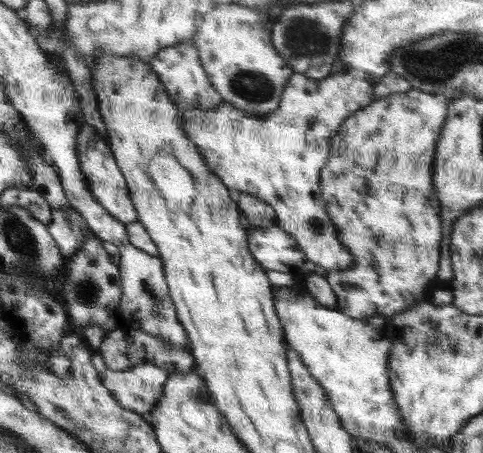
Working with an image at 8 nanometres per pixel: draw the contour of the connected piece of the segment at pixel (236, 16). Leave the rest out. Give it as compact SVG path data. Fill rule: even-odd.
M222 4L204 15L191 38L203 69L222 100L248 115L267 115L278 108L292 67L272 46L273 16L237 4Z

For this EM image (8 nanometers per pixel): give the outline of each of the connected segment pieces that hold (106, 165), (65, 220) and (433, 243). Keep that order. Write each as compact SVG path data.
M85 122L79 131L76 146L78 146L79 161L83 169L84 178L87 179L88 189L91 190L96 201L102 203L104 209L108 210L108 213L112 214L112 216L120 219L120 222L126 224L137 222L139 220L138 212L135 210L134 203L130 200L125 178L122 176L118 164L116 164L108 142L100 137L99 130Z
M64 208L64 210L53 210L51 212L51 222L47 224L48 231L64 256L72 257L84 243L84 237L92 234L90 228L85 224L80 212L74 208Z
M412 89L409 92L402 94L390 94L385 98L375 100L372 104L365 106L362 110L358 110L348 116L342 126L338 128L338 132L332 136L330 140L330 156L326 166L320 170L320 197L324 203L324 209L330 217L330 221L337 229L336 235L340 239L340 243L354 255L354 266L346 268L346 270L328 270L325 279L328 281L330 288L336 297L338 297L338 304L336 308L338 311L356 319L368 320L374 316L388 316L400 313L400 311L408 309L408 307L416 306L424 300L428 300L429 293L426 289L428 283L436 277L440 262L440 242L442 240L442 219L440 218L440 203L432 185L432 168L434 168L434 154L436 154L436 142L446 116L448 116L448 106L450 102L460 99L463 92L459 90L452 90L450 92L440 92L439 94L428 94L420 90Z

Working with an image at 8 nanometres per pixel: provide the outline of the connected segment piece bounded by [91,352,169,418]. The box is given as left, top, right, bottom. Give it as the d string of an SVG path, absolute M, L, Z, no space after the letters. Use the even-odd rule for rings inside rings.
M94 352L92 364L99 372L103 385L128 410L147 418L164 392L169 374L154 364L140 364L132 369L115 371L108 368L103 358Z

